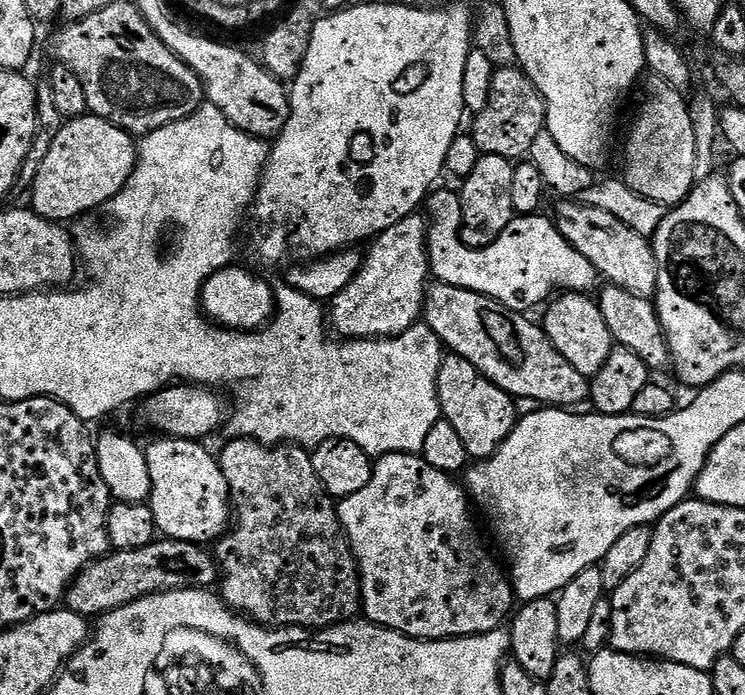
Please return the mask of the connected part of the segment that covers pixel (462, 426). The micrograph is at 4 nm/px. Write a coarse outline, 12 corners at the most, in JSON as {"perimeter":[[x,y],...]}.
{"perimeter":[[445,355],[440,415],[473,461],[491,460],[517,401],[466,358]]}

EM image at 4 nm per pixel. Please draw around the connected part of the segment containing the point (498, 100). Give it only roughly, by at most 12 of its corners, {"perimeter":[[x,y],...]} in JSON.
{"perimeter":[[497,67],[470,129],[481,154],[520,162],[546,128],[542,94]]}

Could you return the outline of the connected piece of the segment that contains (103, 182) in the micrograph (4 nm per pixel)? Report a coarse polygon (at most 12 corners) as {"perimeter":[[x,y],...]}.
{"perimeter":[[65,122],[30,207],[68,222],[103,209],[136,168],[131,132]]}

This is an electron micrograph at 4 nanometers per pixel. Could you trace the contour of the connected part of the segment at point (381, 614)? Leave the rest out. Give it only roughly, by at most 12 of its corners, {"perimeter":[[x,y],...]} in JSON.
{"perimeter":[[391,452],[339,501],[362,612],[415,640],[493,632],[509,577],[470,497]]}

